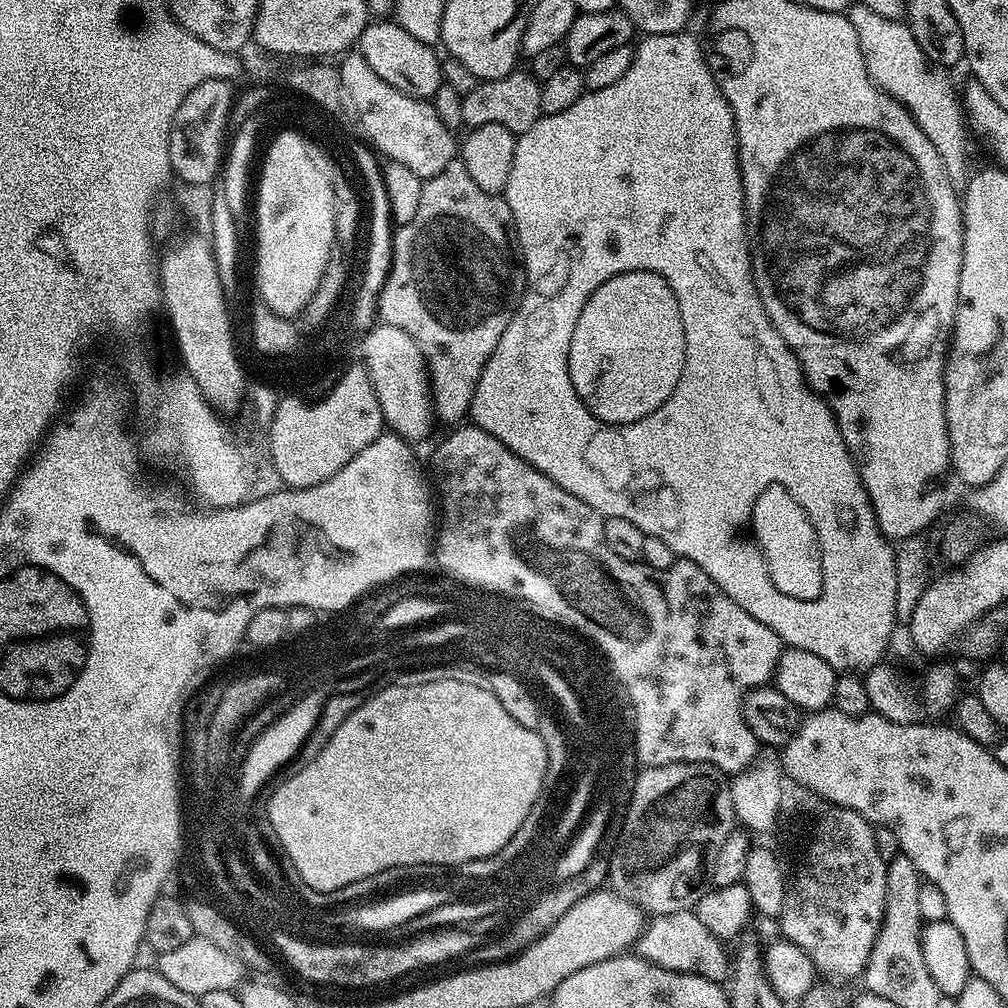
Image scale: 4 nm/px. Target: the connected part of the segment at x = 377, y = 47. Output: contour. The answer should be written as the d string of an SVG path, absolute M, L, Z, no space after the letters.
M380 18L375 22L369 22L360 35L358 50L366 58L366 62L370 62L374 74L378 74L378 78L382 78L382 82L390 82L390 86L394 86L394 90L398 90L402 94L431 101L440 88L442 83L442 60L441 57L436 57L437 49L426 42L418 42L418 38L413 38L407 30L402 30L402 26L391 19Z

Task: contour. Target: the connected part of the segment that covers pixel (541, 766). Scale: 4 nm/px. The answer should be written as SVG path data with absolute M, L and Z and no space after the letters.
M466 679L463 684L456 684L453 680L435 680L433 684L412 686L402 690L386 692L382 688L369 695L334 730L334 738L318 750L318 754L306 766L302 766L294 778L280 780L266 805L266 815L270 826L274 826L274 834L278 834L278 842L286 850L286 854L294 862L300 877L310 886L313 893L330 892L350 886L350 882L358 882L362 878L370 878L387 868L406 866L407 864L443 864L445 866L462 866L471 860L484 858L502 850L510 838L514 838L514 830L522 826L526 814L530 814L535 800L542 790L544 775L548 769L548 751L543 738L534 730L518 726L510 714L502 707L502 702L494 698L494 694L483 683L474 684Z

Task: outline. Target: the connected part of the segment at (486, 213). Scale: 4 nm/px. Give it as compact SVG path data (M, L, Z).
M457 158L452 160L438 174L434 174L429 180L424 181L422 190L422 199L418 205L418 214L410 222L399 225L395 229L392 238L392 266L389 270L388 278L384 283L384 288L380 292L379 298L379 319L390 326L398 326L398 330L406 330L414 342L418 342L420 352L424 356L424 363L428 365L428 382L432 386L432 407L437 421L440 420L447 426L456 426L461 423L460 420L465 415L469 415L472 399L478 386L478 378L482 378L482 370L494 354L494 346L502 342L502 334L510 326L510 322L515 320L516 311L520 309L524 302L524 288L528 285L528 279L524 273L524 262L518 247L516 239L516 219L512 216L512 211L508 205L507 199L503 195L482 190L482 186L474 183L474 178L466 174L466 166L463 160Z

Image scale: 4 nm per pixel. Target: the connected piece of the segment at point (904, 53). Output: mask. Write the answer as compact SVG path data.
M863 2L853 3L846 15L850 26L854 26L854 34L858 34L858 46L862 50L862 58L866 62L866 70L870 74L870 78L876 83L876 87L893 96L899 104L907 108L908 113L914 118L914 122L918 122L922 134L926 134L926 138L930 138L934 150L938 150L938 158L942 158L946 178L950 178L957 194L963 193L968 186L970 175L970 167L968 168L970 128L966 123L966 113L958 99L958 88L952 85L952 80L948 77L949 69L928 59L928 55L922 50L922 46L918 46L914 34L904 20L881 18L875 10L870 10L870 6L866 6Z

